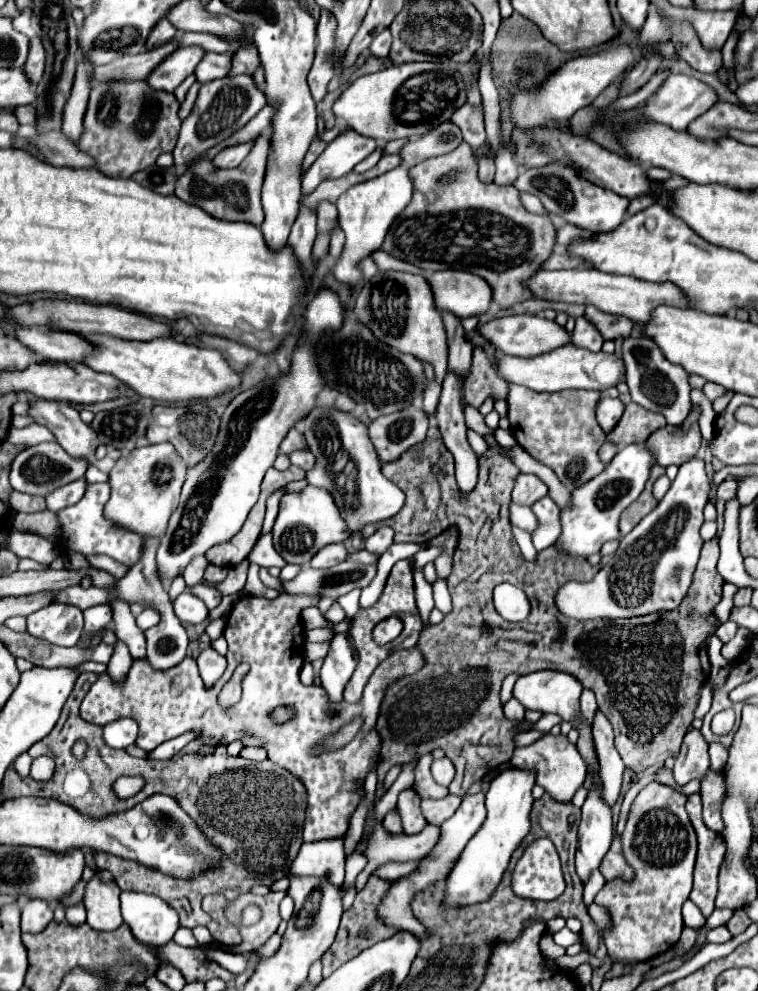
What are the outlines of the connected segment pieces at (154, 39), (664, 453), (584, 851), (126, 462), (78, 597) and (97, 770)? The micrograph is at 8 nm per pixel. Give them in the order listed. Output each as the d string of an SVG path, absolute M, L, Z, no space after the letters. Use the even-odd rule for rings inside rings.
M162 19L162 21L152 29L152 33L150 33L148 41L146 41L146 47L148 47L148 49L160 47L160 45L172 41L172 39L176 37L176 33L178 33L178 31L174 29L174 25L172 25L168 19Z
M698 407L692 409L682 427L666 425L648 437L648 449L652 449L658 465L682 465L692 459L700 447Z
M596 767L596 783L582 805L582 821L578 827L578 851L576 851L576 871L582 881L590 877L594 869L600 867L602 857L610 849L614 837L612 815L608 805L600 797L600 781Z
M160 443L134 449L128 457L120 457L110 471L112 495L106 503L106 517L116 525L136 531L144 537L162 537L168 527L168 519L178 505L180 489L186 479L186 465L176 453L174 445Z
M68 587L64 591L58 591L60 597L56 597L56 601L62 601L62 603L72 603L80 609L86 609L86 607L92 607L92 605L100 605L100 603L106 603L106 595L110 595L108 591L104 589L96 589L96 587L90 587L90 589L84 589L84 587Z
M70 709L64 725L54 729L48 737L44 737L36 745L32 745L28 749L28 755L52 757L56 761L54 777L46 783L34 781L34 779L18 781L16 771L10 767L2 781L2 793L6 799L18 797L18 795L36 795L36 797L50 795L52 799L72 805L74 809L80 809L80 813L90 815L90 817L106 817L106 815L122 813L142 803L154 793L170 795L172 799L176 799L180 807L186 809L186 813L200 825L202 833L208 839L212 839L214 845L220 845L220 849L224 849L224 865L220 865L220 869L212 869L212 873L204 873L204 877L196 877L196 881L178 881L178 877L166 877L164 873L156 873L156 869L148 869L146 865L136 865L136 861L124 861L122 857L116 857L112 853L110 855L96 853L94 855L96 865L98 869L110 871L114 881L124 891L144 889L144 893L156 893L180 913L182 927L192 929L196 925L204 925L212 931L214 941L226 947L238 945L242 937L234 925L220 927L208 913L204 913L200 907L202 897L210 893L224 893L226 899L234 899L240 893L248 893L254 885L270 887L276 879L288 877L290 865L296 859L298 849L302 845L306 789L296 777L292 777L292 773L274 765L268 759L262 763L252 763L242 757L228 757L226 751L214 751L214 755L190 753L190 755L178 757L178 761L176 759L168 759L168 761L136 759L136 757L130 757L126 751L110 749L108 745L104 745L102 727L84 721L78 709ZM78 739L84 739L88 745L82 761L78 761L72 755L72 745ZM76 769L88 775L90 787L88 791L84 791L84 795L70 797L64 789L64 783L66 783L68 773ZM122 775L144 777L146 781L144 791L128 799L116 797L116 793L112 793L112 785L116 777L122 777ZM198 795L200 795L200 809L198 809Z

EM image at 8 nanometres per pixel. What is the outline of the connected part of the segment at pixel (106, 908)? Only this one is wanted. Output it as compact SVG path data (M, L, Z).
M98 873L86 883L84 891L84 907L88 911L88 925L98 931L114 931L122 925L120 915L120 887L112 883L104 883Z

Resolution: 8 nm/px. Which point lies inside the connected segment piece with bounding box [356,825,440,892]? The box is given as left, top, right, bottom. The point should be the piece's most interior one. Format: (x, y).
(382, 848)

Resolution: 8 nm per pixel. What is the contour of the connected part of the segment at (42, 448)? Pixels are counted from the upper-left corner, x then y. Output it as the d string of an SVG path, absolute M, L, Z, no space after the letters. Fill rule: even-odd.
M48 441L48 443L28 447L16 455L16 459L12 461L12 469L10 469L10 485L14 491L46 497L48 493L56 491L60 485L68 485L84 477L86 469L88 469L88 461L68 455L56 441Z

